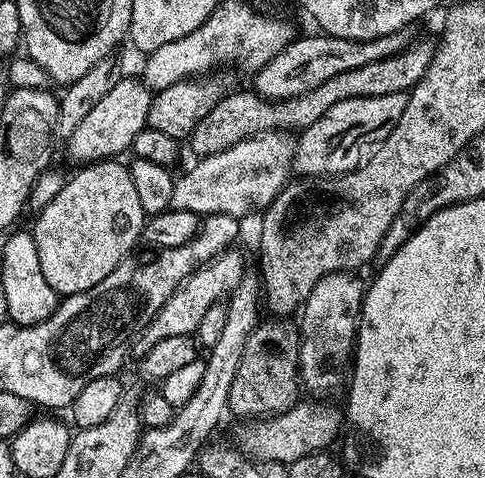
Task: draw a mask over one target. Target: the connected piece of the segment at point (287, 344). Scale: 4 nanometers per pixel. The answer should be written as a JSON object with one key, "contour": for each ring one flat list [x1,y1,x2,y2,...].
{"contour":[[278,320,274,324,259,323,246,337,236,378,228,390,228,409,241,418,269,418,293,408,299,403,298,329,293,323]]}

